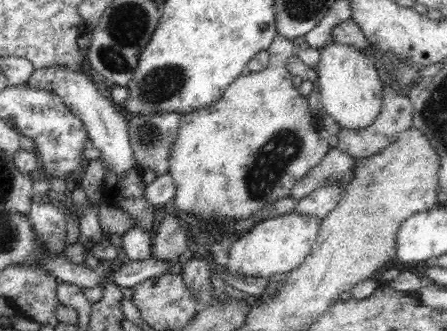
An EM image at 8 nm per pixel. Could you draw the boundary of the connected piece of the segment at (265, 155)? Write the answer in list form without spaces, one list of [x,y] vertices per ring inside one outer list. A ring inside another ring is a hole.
[[[277,34],[268,50],[270,60],[265,69],[238,75],[219,101],[181,116],[177,139],[169,156],[168,172],[176,185],[169,207],[195,214],[206,225],[210,225],[211,217],[241,221],[274,201],[289,196],[291,187],[319,164],[331,148],[330,135],[323,130],[321,117],[311,117],[307,98],[303,99],[295,91],[294,74],[285,67],[294,55],[294,43]]]

